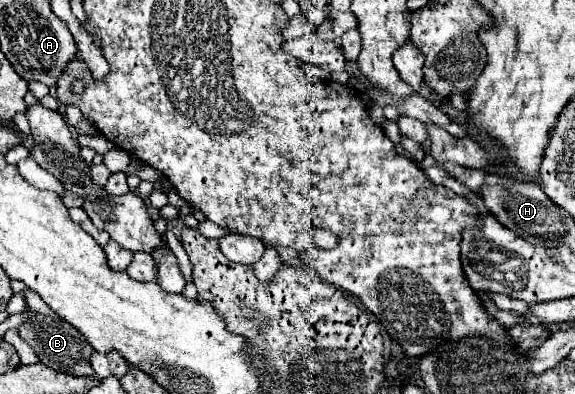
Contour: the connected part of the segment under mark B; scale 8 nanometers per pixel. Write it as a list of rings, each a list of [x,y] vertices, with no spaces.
[[[35,313],[31,321],[27,321],[25,325],[19,325],[17,327],[21,339],[33,347],[33,351],[37,353],[39,361],[43,365],[47,365],[49,369],[55,369],[55,371],[65,371],[65,373],[71,373],[71,375],[95,375],[93,373],[93,367],[91,367],[91,353],[93,353],[93,347],[87,345],[85,337],[73,327],[69,325],[67,321],[63,319],[53,319],[49,315],[39,315]]]

